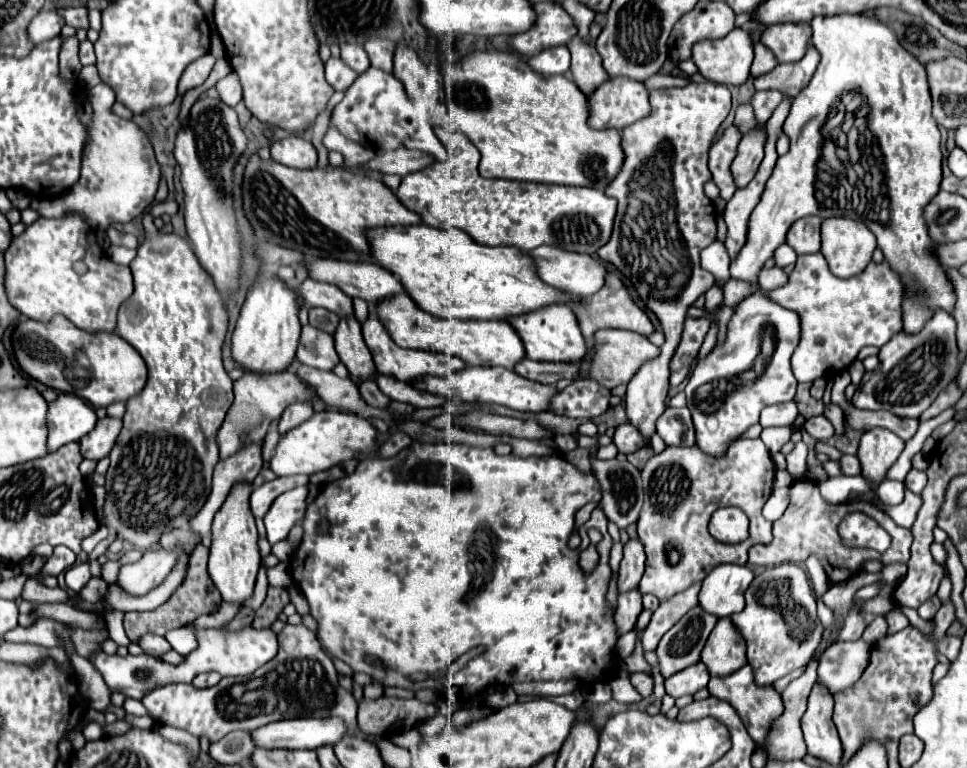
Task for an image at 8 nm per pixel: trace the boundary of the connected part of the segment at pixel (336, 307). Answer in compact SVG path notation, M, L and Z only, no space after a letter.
M304 280L298 290L302 292L306 306L320 306L326 308L334 314L338 314L340 318L348 318L354 314L352 310L352 298L348 298L340 288L332 286L332 284L324 284L324 282L316 282L316 280Z

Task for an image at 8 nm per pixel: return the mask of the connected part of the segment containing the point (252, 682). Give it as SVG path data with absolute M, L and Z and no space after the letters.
M286 624L284 630L278 634L278 642L280 642L280 650L278 650L276 658L272 658L268 664L264 664L262 668L258 668L256 672L252 672L248 676L222 678L220 684L216 684L212 688L204 688L204 690L194 688L192 684L160 686L160 688L154 688L150 694L146 694L142 698L142 704L148 708L150 716L156 722L182 728L182 730L194 734L196 738L206 736L210 742L216 742L216 740L224 738L232 730L252 732L252 730L256 730L264 724L276 722L276 720L286 720L286 718L334 718L334 716L340 716L340 720L346 720L346 724L350 724L350 736L364 738L368 742L376 742L378 738L382 738L382 736L364 734L358 728L358 722L356 722L358 702L354 700L354 696L348 690L344 690L338 684L338 672L332 664L332 658L322 650L322 646L316 640L312 630L308 630L304 624L298 624L298 626Z

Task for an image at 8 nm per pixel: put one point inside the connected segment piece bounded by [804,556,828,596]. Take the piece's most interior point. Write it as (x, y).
(815, 571)

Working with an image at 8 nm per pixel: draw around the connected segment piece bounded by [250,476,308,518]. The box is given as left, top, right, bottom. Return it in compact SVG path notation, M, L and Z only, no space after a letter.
M282 476L282 478L276 478L272 482L258 486L250 496L252 514L256 518L264 518L266 512L270 510L270 504L274 502L274 498L278 498L282 492L292 490L296 486L302 486L306 482L308 482L308 476Z

